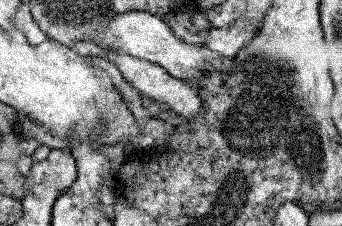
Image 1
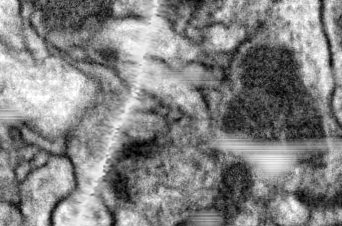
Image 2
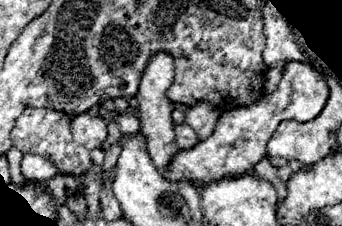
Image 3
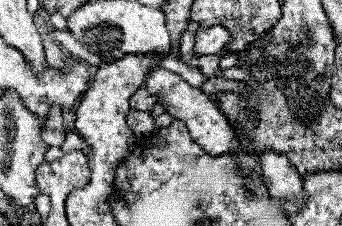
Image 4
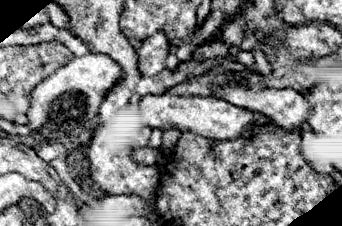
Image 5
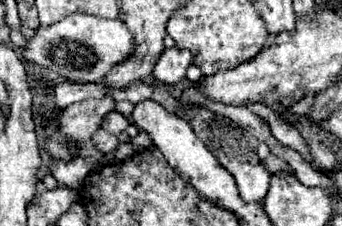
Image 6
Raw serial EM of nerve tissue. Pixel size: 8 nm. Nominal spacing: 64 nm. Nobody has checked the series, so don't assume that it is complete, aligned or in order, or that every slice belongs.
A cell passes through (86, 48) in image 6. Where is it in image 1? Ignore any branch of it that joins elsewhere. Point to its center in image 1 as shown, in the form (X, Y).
(146, 37)

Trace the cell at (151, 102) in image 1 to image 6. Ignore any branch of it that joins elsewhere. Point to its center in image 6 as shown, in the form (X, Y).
(115, 123)

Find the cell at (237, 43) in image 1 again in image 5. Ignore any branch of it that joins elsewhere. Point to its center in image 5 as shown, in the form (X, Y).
(152, 54)

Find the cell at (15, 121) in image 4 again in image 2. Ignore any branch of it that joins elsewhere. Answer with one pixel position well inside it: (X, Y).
(2, 166)

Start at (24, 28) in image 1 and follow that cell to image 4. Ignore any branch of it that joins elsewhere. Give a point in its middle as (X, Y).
(55, 56)

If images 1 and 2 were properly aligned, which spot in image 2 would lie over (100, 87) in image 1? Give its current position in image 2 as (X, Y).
(98, 93)

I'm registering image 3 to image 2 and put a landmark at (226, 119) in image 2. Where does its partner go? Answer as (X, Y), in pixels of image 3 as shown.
(133, 66)

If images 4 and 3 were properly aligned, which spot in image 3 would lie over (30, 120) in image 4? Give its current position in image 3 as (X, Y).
(284, 200)

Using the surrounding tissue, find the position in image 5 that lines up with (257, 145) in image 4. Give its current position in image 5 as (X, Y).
(259, 100)

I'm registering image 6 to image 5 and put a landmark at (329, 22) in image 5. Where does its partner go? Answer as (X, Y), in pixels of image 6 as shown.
(339, 144)

